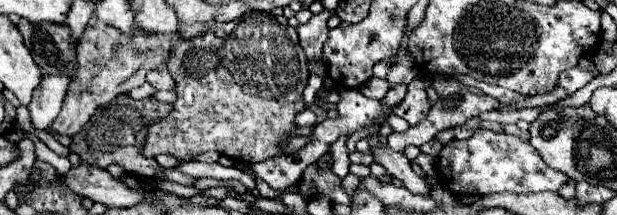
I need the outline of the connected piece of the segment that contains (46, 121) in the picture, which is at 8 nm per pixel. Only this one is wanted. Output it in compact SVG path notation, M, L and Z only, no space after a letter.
M66 73L42 77L28 105L28 111L32 115L32 125L36 129L46 129L54 121L54 117L58 117L62 101L68 93L68 85L70 85L70 77Z

